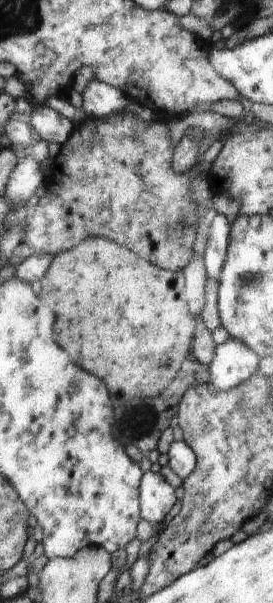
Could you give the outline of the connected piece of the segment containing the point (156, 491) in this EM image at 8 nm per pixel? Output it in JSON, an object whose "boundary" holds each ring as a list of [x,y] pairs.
{"boundary":[[[147,471],[141,480],[141,513],[145,521],[160,525],[175,505],[175,489],[160,472]]]}

